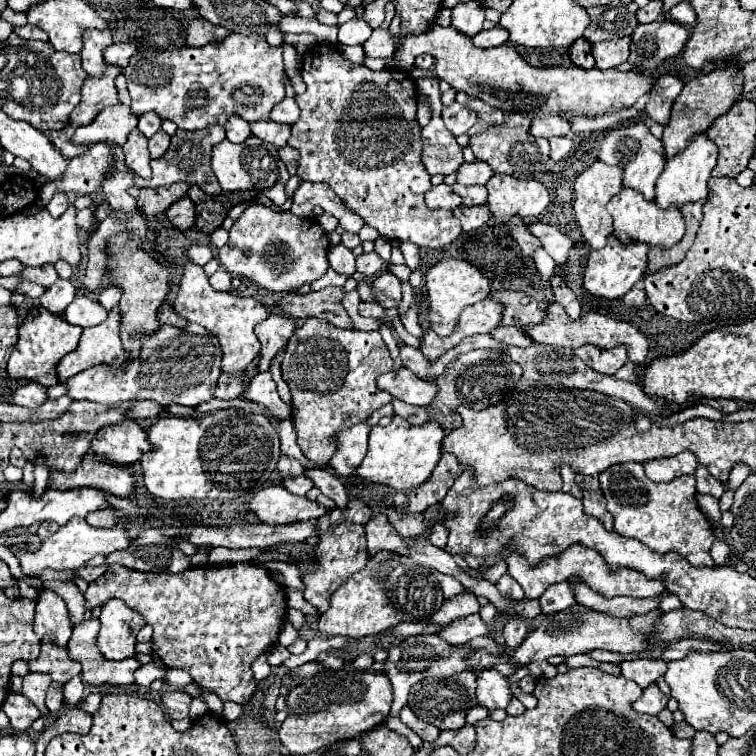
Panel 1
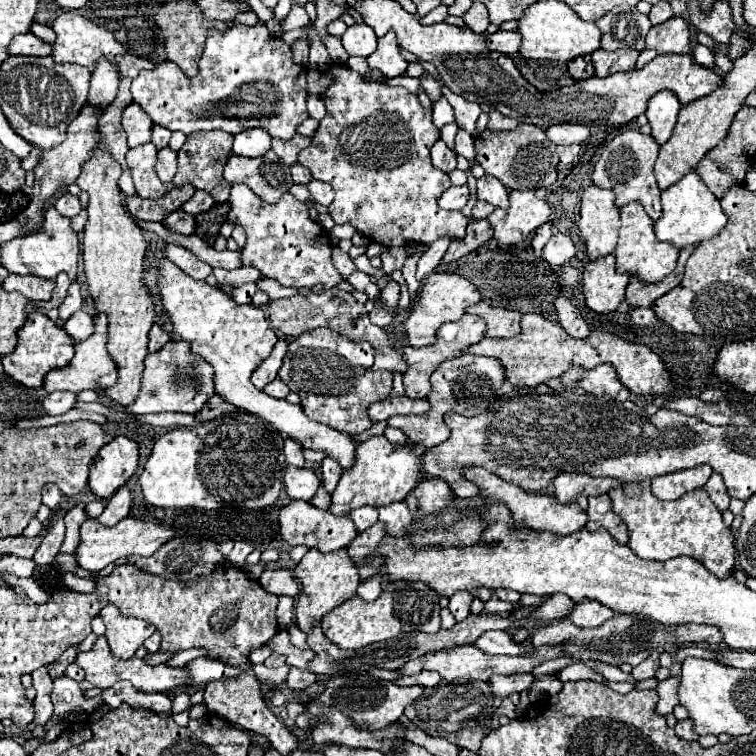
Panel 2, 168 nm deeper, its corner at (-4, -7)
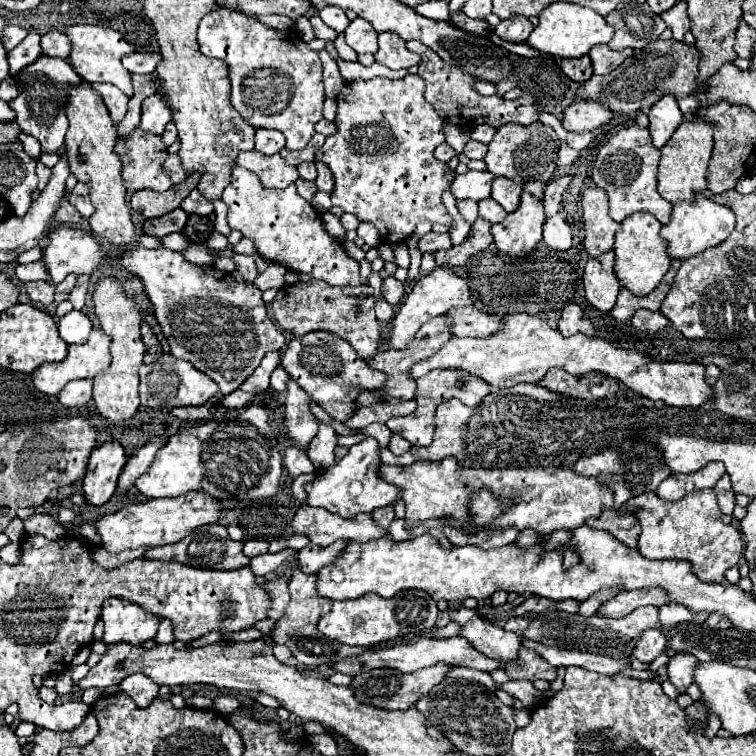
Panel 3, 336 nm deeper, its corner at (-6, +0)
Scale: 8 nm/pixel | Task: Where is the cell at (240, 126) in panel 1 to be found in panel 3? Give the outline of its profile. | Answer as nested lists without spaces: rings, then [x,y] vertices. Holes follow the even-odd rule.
[[[263,128],[255,130],[255,150],[271,156],[277,154],[283,146],[285,146],[285,138],[277,130],[263,130]]]

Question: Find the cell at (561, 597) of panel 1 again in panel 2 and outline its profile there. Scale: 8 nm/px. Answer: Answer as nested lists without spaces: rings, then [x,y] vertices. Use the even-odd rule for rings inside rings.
[[[585,601],[585,605],[575,605],[573,613],[567,619],[571,619],[577,627],[601,627],[611,617],[615,617],[615,613],[605,609],[605,605]]]

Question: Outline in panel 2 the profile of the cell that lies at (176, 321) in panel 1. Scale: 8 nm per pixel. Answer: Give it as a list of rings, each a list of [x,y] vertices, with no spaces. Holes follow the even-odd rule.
[[[153,325],[153,327],[151,327],[151,333],[149,333],[149,353],[159,351],[169,339],[171,339],[171,335],[165,333],[161,325]]]

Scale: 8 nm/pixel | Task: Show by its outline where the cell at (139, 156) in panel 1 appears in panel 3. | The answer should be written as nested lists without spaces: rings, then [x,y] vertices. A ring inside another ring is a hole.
[[[137,128],[125,138],[125,142],[117,142],[117,152],[125,152],[131,158],[131,162],[123,164],[123,184],[129,192],[143,188],[165,192],[173,186],[171,178],[163,172],[167,146],[161,142],[161,136],[147,134]]]

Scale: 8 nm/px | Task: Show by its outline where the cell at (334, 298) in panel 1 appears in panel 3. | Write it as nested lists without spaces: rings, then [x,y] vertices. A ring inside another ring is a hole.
[[[311,278],[281,288],[271,302],[271,310],[277,324],[285,332],[293,336],[303,336],[313,330],[327,330],[345,338],[357,350],[359,356],[371,360],[377,354],[381,342],[379,320],[375,318],[373,304],[375,298],[371,286],[329,286],[323,280]]]

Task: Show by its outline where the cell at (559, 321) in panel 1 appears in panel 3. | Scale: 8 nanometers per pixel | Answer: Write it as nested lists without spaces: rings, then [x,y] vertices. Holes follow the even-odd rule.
[[[511,314],[511,316],[507,316],[503,322],[503,328],[489,338],[481,338],[481,340],[479,338],[451,338],[447,344],[441,346],[441,350],[437,354],[433,354],[427,360],[417,362],[411,368],[411,376],[421,378],[435,368],[463,368],[469,374],[481,376],[491,386],[499,386],[499,388],[511,388],[511,386],[521,384],[521,382],[531,382],[531,384],[541,382],[545,378],[547,370],[551,370],[551,368],[563,368],[575,376],[583,376],[587,372],[595,370],[595,372],[603,372],[603,374],[609,374],[611,378],[621,380],[629,390],[633,390],[637,394],[643,394],[651,400],[663,400],[669,406],[693,406],[693,408],[697,408],[713,396],[711,386],[705,382],[705,366],[701,366],[701,364],[657,362],[657,360],[649,358],[645,352],[615,348],[605,338],[597,338],[597,336],[587,338],[583,334],[573,334],[571,338],[563,338],[563,334],[559,334],[559,330],[551,328],[545,320],[541,320],[533,314]]]

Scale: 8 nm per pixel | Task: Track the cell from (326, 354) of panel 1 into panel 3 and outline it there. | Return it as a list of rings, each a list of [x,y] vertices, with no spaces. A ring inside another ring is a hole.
[[[321,330],[293,338],[287,346],[287,352],[283,350],[281,354],[281,366],[309,394],[313,402],[317,402],[331,418],[339,422],[347,422],[357,410],[355,400],[361,392],[379,390],[383,382],[387,382],[387,376],[357,356],[355,348],[351,348],[347,340]]]

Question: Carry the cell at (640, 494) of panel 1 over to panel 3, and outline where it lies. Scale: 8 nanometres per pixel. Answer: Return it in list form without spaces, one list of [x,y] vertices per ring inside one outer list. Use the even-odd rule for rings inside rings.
[[[695,490],[677,502],[665,502],[655,492],[643,492],[627,502],[635,506],[633,514],[641,522],[639,552],[651,560],[689,560],[695,574],[705,582],[723,582],[725,570],[739,564],[743,556],[743,538],[735,526],[721,522],[721,510],[715,490]]]

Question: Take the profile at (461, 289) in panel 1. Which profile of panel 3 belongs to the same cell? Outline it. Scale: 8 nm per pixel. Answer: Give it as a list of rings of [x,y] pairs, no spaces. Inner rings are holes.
[[[435,268],[433,272],[429,272],[427,276],[419,278],[415,284],[413,284],[413,290],[411,294],[407,296],[407,300],[397,308],[395,312],[395,318],[393,318],[393,334],[391,334],[391,348],[405,348],[411,338],[415,338],[415,332],[425,324],[429,322],[431,318],[439,316],[439,314],[445,314],[447,310],[451,308],[457,308],[457,306],[467,306],[471,304],[471,292],[469,292],[469,284],[457,276],[455,272],[451,272],[449,268]]]

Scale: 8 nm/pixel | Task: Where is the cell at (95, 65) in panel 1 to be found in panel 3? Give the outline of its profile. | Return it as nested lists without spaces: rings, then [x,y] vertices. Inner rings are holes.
[[[91,84],[95,92],[101,94],[113,122],[121,122],[125,112],[127,112],[127,102],[129,98],[117,88],[117,86],[111,86],[111,84]]]

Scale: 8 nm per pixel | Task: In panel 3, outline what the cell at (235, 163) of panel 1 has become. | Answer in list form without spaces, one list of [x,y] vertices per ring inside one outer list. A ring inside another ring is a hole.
[[[243,150],[237,156],[235,164],[257,174],[261,178],[263,188],[287,188],[299,178],[297,168],[287,166],[287,162],[283,162],[279,154],[265,156],[265,154],[259,154],[257,150],[251,150],[251,152]]]

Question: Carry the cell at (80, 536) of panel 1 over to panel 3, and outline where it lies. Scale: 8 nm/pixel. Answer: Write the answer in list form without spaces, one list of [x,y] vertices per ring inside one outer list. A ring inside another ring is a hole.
[[[189,492],[181,498],[159,498],[139,504],[129,504],[115,514],[105,514],[95,520],[95,530],[101,536],[101,546],[109,554],[119,554],[127,548],[155,548],[179,542],[189,530],[203,524],[213,524],[219,518],[219,502],[203,492]]]

